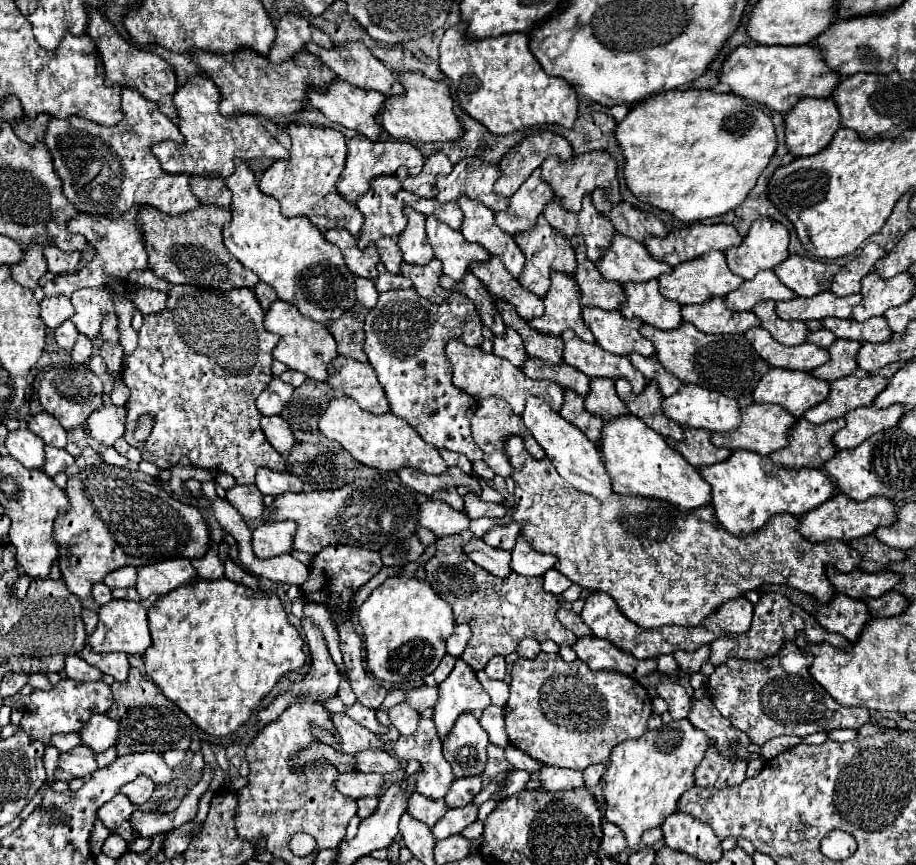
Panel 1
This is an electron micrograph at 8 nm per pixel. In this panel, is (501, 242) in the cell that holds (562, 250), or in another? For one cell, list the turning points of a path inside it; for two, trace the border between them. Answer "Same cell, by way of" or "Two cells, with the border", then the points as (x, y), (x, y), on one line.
Two cells, with the border (513, 235), (513, 238), (515, 239), (517, 246), (520, 248), (520, 251), (525, 255), (525, 263), (522, 272), (521, 274), (519, 274), (518, 278)

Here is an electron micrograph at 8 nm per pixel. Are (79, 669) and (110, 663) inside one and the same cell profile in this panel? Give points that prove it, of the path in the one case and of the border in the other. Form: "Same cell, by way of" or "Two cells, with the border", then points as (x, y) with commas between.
Two cells, with the border (78, 654), (87, 664), (98, 668), (102, 674)

